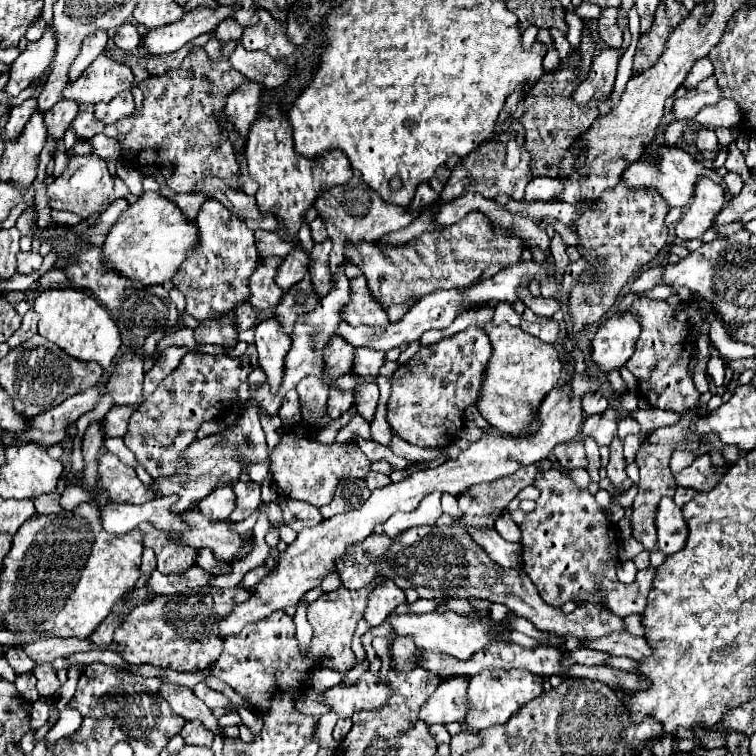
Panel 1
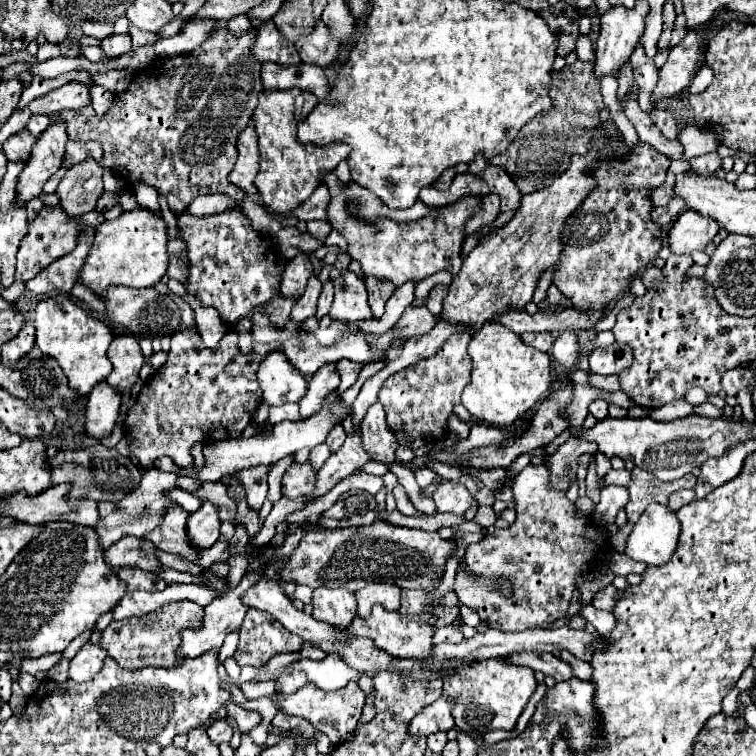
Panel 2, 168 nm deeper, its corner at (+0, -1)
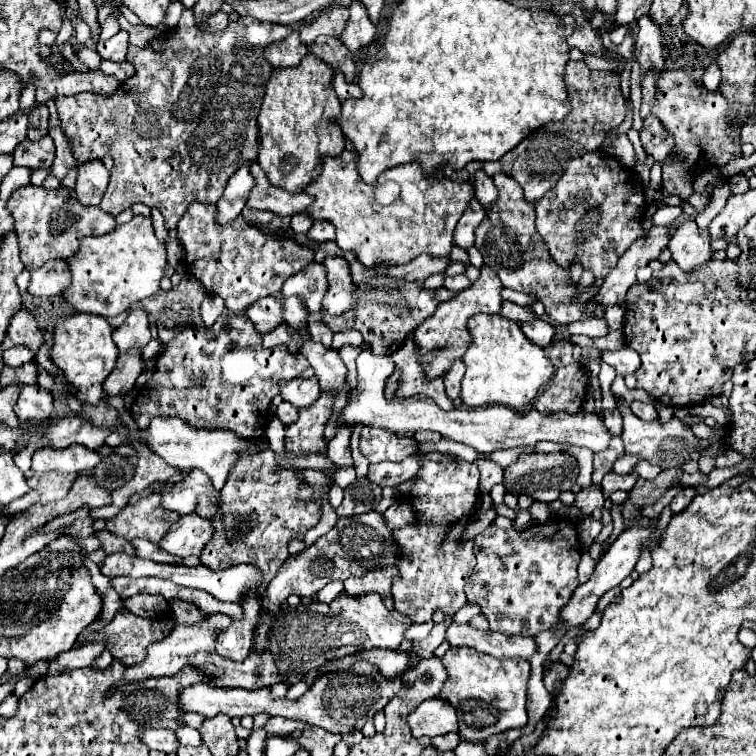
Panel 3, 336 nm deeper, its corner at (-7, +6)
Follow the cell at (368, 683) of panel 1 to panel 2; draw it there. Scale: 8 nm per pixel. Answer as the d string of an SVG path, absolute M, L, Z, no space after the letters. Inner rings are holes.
M349 682L345 688L341 690L335 690L335 692L325 692L321 688L317 688L315 684L307 684L303 688L299 688L295 694L273 694L273 696L267 696L267 698L257 698L257 700L247 700L243 704L245 710L253 710L253 712L259 712L261 714L261 724L255 727L249 736L253 741L259 745L266 742L268 737L268 727L273 722L275 714L281 710L289 716L299 716L299 718L305 718L307 722L311 722L317 730L321 730L323 734L327 734L335 744L341 744L347 740L349 732L355 730L355 724L363 712L363 706L365 706L365 694L361 692L361 688L353 682Z

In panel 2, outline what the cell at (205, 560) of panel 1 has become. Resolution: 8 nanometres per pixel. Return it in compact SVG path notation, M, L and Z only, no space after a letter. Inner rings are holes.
M157 550L157 560L161 562L161 566L173 568L173 570L179 570L179 572L189 572L189 574L199 574L201 572L199 564L193 564L187 558L181 558L181 556L175 556L175 554L167 554L167 552Z

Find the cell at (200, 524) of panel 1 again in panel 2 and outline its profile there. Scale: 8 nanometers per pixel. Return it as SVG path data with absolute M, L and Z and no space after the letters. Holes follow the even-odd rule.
M173 504L173 506L169 506L169 510L165 510L165 518L161 520L161 524L143 538L153 542L153 546L157 550L177 554L177 556L183 556L183 558L195 562L199 556L189 546L189 540L187 540L187 530L185 530L187 518L189 518L189 514L181 506Z

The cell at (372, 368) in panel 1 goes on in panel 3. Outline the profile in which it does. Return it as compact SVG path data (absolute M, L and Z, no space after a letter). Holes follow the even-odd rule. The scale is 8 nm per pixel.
M344 345L344 347L340 347L340 357L342 357L342 361L344 361L344 365L346 365L346 369L348 369L348 379L346 379L346 385L348 387L356 387L356 357L362 353L362 349L360 347L352 347L352 345Z

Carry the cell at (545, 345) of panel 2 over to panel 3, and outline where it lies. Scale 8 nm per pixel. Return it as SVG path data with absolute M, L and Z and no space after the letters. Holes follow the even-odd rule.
M536 319L534 323L522 323L520 327L522 327L524 335L540 347L548 347L554 339L554 333L556 333L556 329L548 321L542 321L542 319Z

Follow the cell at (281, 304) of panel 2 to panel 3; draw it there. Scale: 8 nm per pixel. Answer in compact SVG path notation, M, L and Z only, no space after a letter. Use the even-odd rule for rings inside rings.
M270 295L270 297L258 299L252 307L248 307L246 315L252 319L254 327L260 333L266 333L272 327L276 327L276 323L282 323L284 305L282 305L282 301L276 301L276 297Z

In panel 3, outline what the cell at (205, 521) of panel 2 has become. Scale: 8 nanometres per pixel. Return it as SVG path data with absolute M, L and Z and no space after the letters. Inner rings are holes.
M192 513L192 515L182 515L158 545L164 551L178 557L200 555L206 543L212 539L212 535L214 535L212 521Z

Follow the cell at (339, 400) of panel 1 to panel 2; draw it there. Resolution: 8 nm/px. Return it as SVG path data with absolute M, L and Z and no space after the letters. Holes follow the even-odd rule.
M337 424L337 426L329 432L325 444L331 448L331 454L333 454L333 452L337 452L337 450L343 446L343 442L345 442L345 432L343 432L343 426Z

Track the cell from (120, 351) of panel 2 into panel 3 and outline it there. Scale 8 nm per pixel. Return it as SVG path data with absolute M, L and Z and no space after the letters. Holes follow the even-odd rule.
M130 309L126 321L114 331L112 335L116 347L120 353L126 353L130 349L142 351L150 337L150 323L144 309Z

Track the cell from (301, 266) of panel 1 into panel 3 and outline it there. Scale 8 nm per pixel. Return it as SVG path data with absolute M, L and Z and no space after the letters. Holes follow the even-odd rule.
M314 261L304 271L286 279L286 283L282 287L282 295L284 297L292 297L292 295L302 297L308 311L315 313L322 309L326 289L328 289L326 267L322 263Z

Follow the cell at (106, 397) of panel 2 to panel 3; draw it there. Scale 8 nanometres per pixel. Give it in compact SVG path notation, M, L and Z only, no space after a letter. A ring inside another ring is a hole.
M128 351L128 353L120 353L116 369L108 375L108 379L104 381L104 393L108 397L124 397L132 387L136 377L142 373L142 355L136 355L136 351Z

